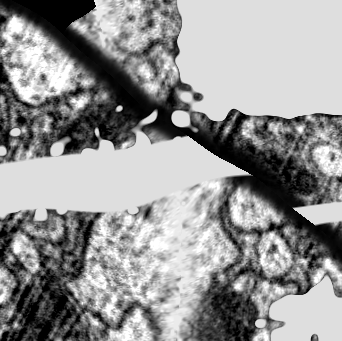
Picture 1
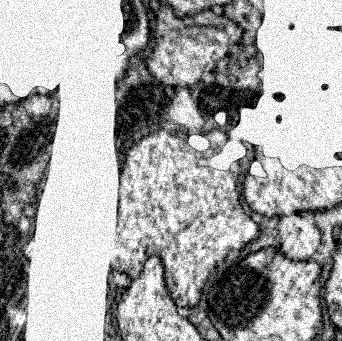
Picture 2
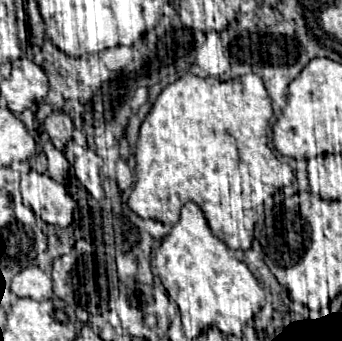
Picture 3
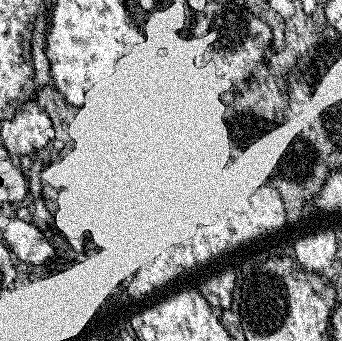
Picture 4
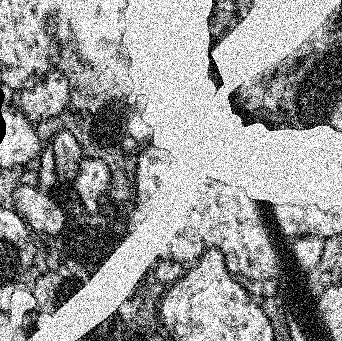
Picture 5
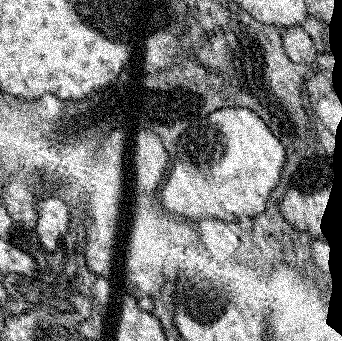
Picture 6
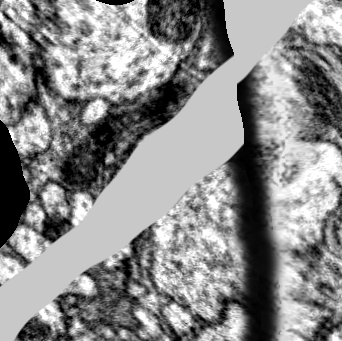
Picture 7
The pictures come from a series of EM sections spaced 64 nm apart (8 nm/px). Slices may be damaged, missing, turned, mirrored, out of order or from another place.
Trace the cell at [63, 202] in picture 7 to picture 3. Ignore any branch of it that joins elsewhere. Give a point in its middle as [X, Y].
[59, 126]

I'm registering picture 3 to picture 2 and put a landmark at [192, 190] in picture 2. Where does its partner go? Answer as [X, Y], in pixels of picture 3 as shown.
[219, 136]

